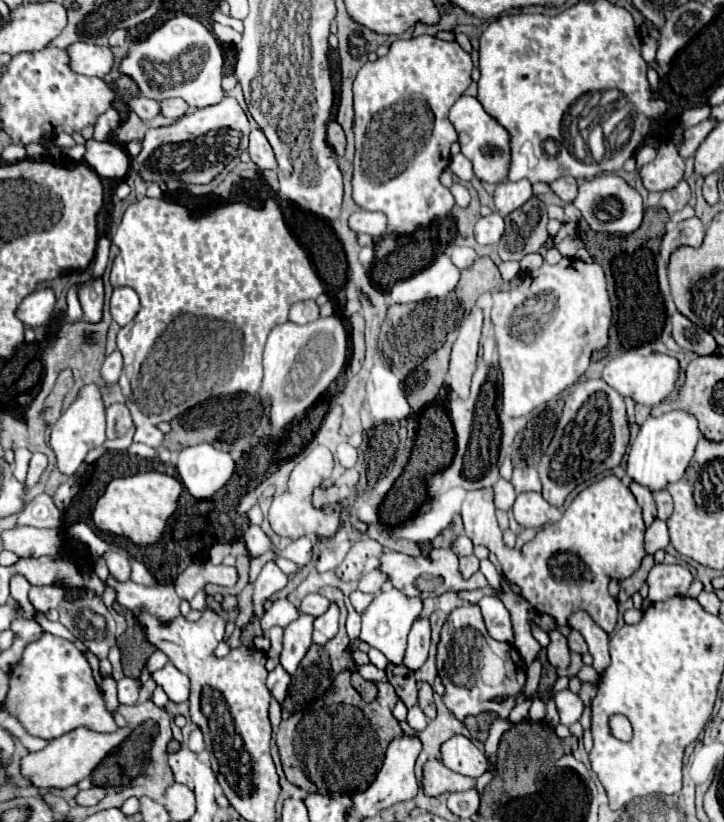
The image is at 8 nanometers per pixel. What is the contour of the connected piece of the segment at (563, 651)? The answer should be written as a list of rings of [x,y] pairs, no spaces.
[[[557,630],[549,632],[549,638],[551,638],[551,642],[547,646],[547,658],[549,658],[551,666],[561,668],[561,670],[569,668],[571,658],[569,658],[569,648],[567,648],[567,638],[561,636],[561,632],[557,632]]]

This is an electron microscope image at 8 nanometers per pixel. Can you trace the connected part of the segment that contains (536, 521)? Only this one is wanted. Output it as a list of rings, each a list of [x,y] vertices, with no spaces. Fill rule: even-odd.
[[[539,492],[519,494],[513,504],[513,516],[523,528],[539,530],[549,520],[547,510],[549,510],[549,504],[543,500]]]

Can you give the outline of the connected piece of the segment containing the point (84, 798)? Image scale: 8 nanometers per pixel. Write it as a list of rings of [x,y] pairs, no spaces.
[[[93,786],[89,790],[81,790],[75,800],[79,806],[95,806],[101,798],[105,796],[105,788],[99,788],[99,786]]]

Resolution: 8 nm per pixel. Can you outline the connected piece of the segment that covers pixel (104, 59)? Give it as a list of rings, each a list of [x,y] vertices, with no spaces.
[[[73,42],[67,48],[69,68],[83,76],[103,78],[113,66],[113,54],[109,46],[91,46],[87,42]]]

